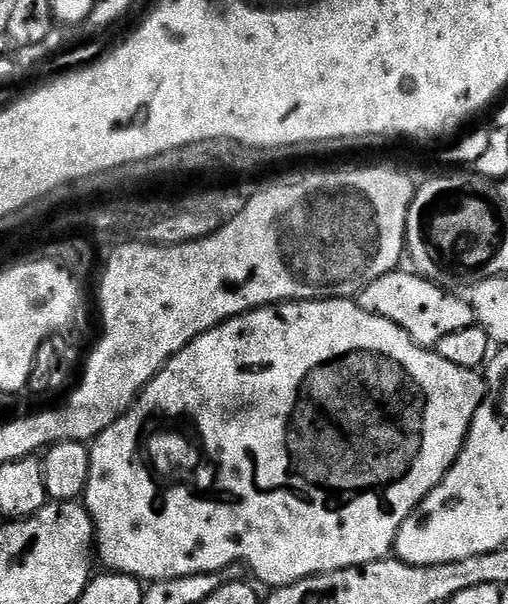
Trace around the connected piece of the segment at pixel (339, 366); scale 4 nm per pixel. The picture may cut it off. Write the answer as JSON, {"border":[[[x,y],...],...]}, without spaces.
{"border":[[[316,298],[313,300],[287,300],[272,306],[259,306],[257,310],[250,310],[226,322],[221,322],[216,328],[196,336],[176,356],[166,361],[166,367],[142,389],[142,393],[134,402],[133,406],[121,414],[104,433],[95,438],[90,451],[90,471],[88,472],[88,484],[84,495],[84,505],[94,522],[94,544],[96,547],[96,558],[103,562],[107,571],[115,574],[130,574],[133,578],[143,583],[159,582],[160,580],[176,580],[180,576],[192,576],[193,574],[215,574],[226,566],[237,566],[241,564],[247,571],[254,570],[254,574],[266,585],[266,588],[277,588],[296,584],[296,580],[304,580],[308,576],[316,576],[324,572],[336,572],[340,568],[352,568],[363,566],[369,562],[379,562],[381,558],[387,557],[394,549],[394,541],[408,516],[416,509],[422,501],[434,491],[444,480],[444,476],[452,468],[452,464],[462,451],[462,445],[466,443],[466,437],[470,431],[472,420],[480,408],[480,404],[486,395],[486,383],[483,375],[478,370],[460,368],[460,364],[451,364],[444,360],[433,349],[418,346],[392,320],[384,320],[372,312],[364,312],[364,308],[358,306],[357,301],[348,298]]]}

